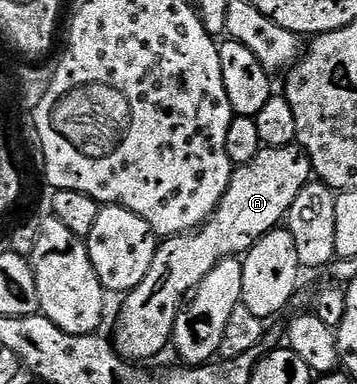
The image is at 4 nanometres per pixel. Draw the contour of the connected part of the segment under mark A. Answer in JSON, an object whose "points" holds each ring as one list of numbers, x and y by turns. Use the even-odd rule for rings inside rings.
{"points":[[297,145,263,147,252,161,235,166,230,172,228,189,213,215,197,231,163,238,154,254,152,269,148,269,148,277,125,296,126,304,118,311,118,324,112,334,118,354,127,361,146,361,142,359,160,354,165,347,167,350,184,297,220,261,245,256,260,237,275,230,287,218,293,201,311,179,310,158]]}

